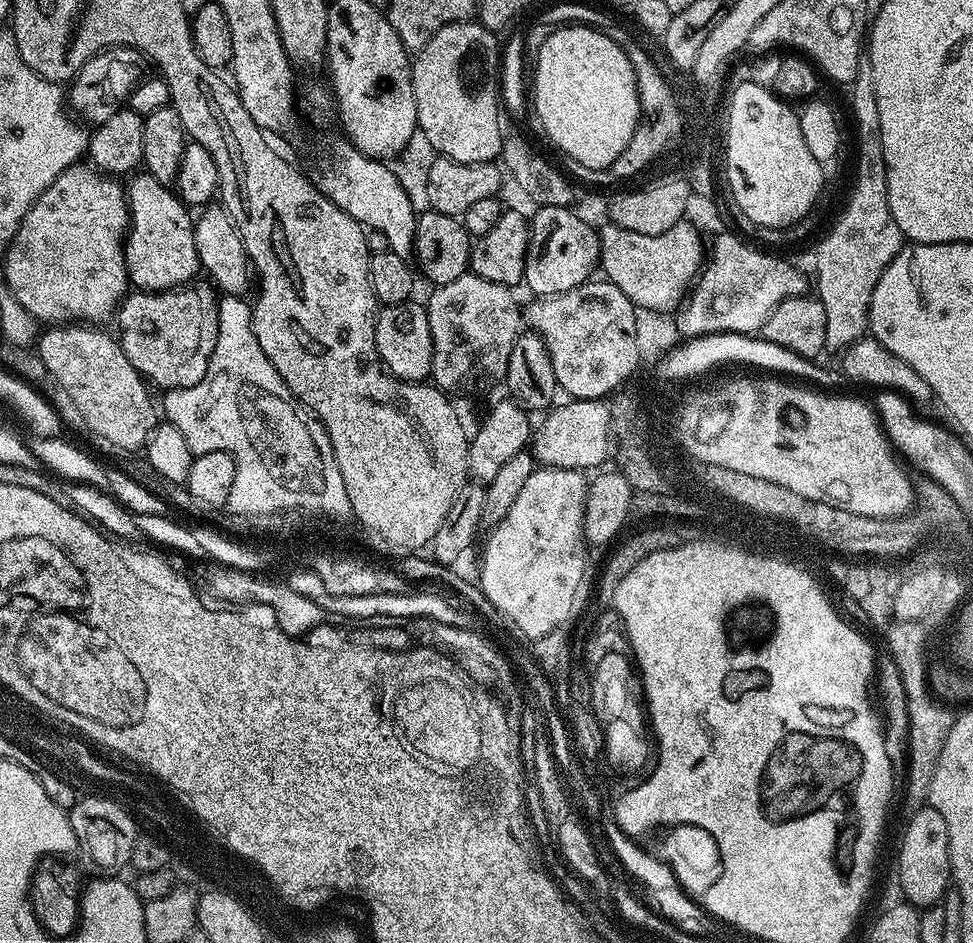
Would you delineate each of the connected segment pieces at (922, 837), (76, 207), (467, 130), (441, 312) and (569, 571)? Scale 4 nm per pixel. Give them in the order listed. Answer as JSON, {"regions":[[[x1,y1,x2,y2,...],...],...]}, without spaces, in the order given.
{"regions":[[[920,806,908,820,904,837,900,840,900,857,896,864,900,867,900,888,907,903,923,910,941,903,944,893,949,891,952,878,950,862,950,834,946,818,938,814,935,806]],[[77,162,72,164,66,170,62,170,62,174,58,174,58,178,54,178,54,182,50,182,50,186,36,199,34,206,26,214,26,218,22,218,22,226,18,226,18,234,14,234,14,238,10,242,10,250,3,253,2,256,2,259,4,259,4,280,8,283,5,284,7,291,12,292,14,298,18,298,18,302,22,302,22,306,26,306,28,313,37,322,43,322,48,326,55,326,69,322,111,321,115,317,120,301,124,299,130,288,128,271,124,261,124,237,128,234,130,213,125,185,123,183,119,184,116,180,119,179,93,168,91,163]],[[465,22,463,24,447,24,442,26,442,30,438,30,438,34,434,34,434,38,430,38,430,42,426,42,426,46,422,46,420,52,415,53,412,60,412,85,414,86,414,102,416,103,416,123,418,125,419,135,424,135,424,140,430,147,436,151,445,160,453,160,454,162,462,162,463,164,487,164,495,161,499,157,502,150,502,101,500,99,500,57,502,55,502,44,498,39,497,33,492,32,489,28,485,28,479,22]],[[471,270,454,282,435,285,426,307,430,318,430,338,434,338,431,383,445,394,484,392,501,383,510,362,510,350,522,331,522,308,516,305,511,287,486,282]],[[537,467,530,474,526,486,522,486,506,518,502,518,502,522,498,522,498,526,487,533,484,557,480,560,478,586,493,609,497,613,500,611,509,625,517,627,521,637,529,636,528,640,532,642,569,623,568,615,576,604,576,595,584,580,584,552,580,549,580,542,589,487,589,481,584,476,583,471,574,468]]]}

